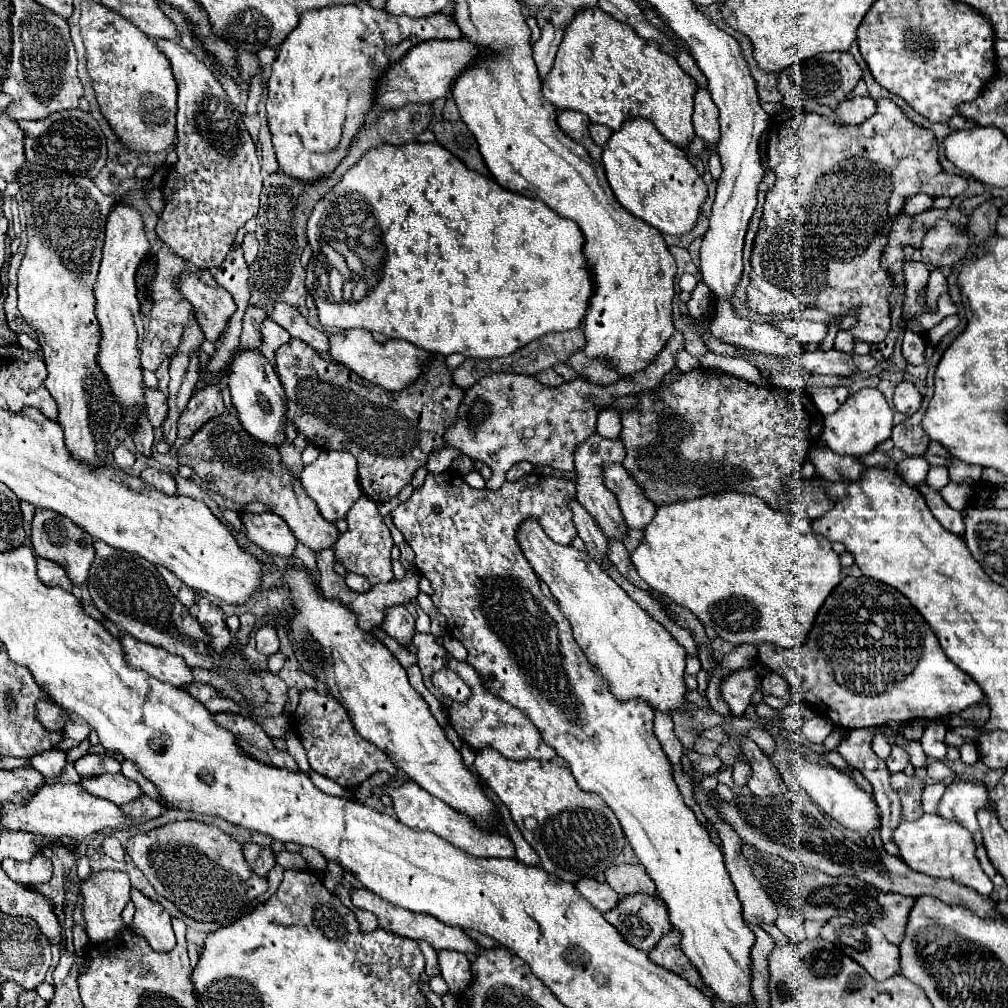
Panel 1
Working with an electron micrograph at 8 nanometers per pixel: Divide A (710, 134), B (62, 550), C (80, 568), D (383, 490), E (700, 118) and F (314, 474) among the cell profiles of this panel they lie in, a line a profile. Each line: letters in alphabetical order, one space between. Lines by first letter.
A E
B C
D
F

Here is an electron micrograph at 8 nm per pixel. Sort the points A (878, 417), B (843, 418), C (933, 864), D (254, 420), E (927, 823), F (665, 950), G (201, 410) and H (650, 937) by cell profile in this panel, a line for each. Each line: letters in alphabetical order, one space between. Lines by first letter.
A B
C E
D
F
G
H

